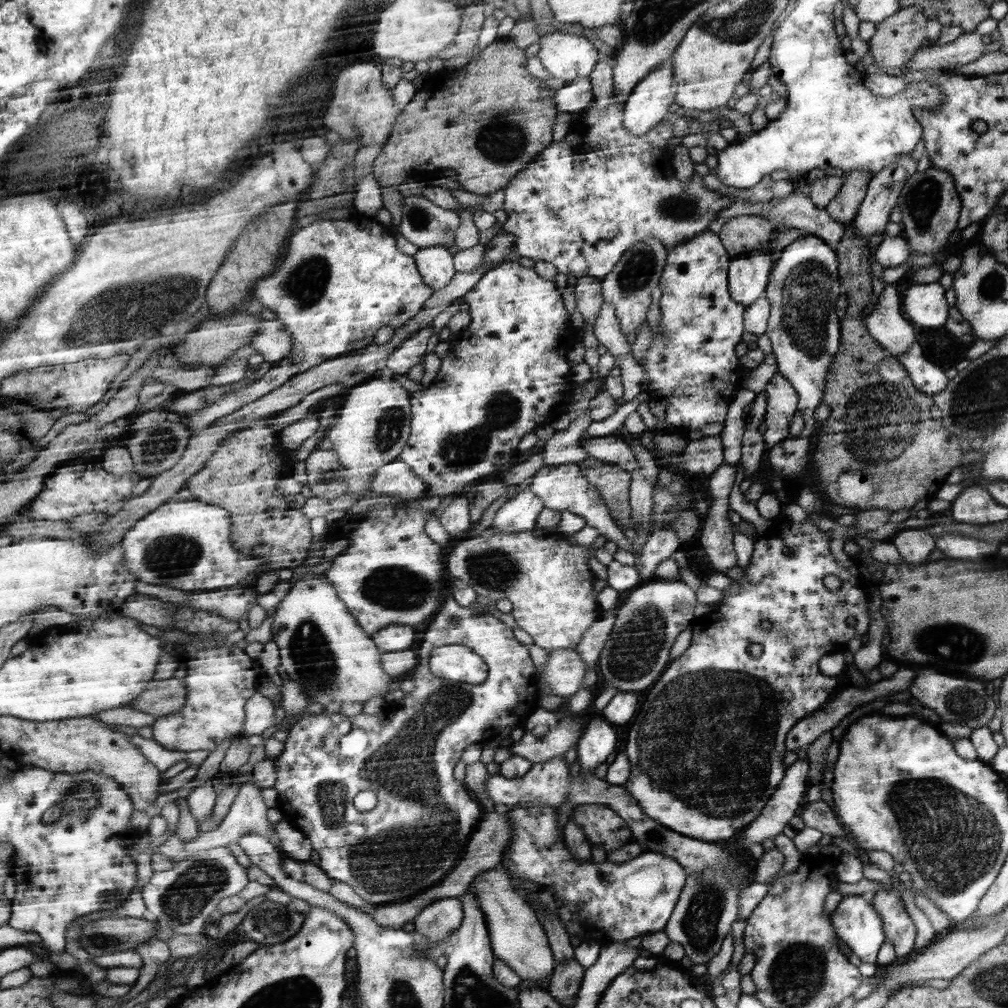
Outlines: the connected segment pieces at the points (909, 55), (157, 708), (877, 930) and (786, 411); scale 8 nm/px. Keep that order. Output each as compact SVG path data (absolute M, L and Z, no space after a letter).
M910 6L908 8L900 8L900 10L896 11L896 14L883 21L875 24L876 32L867 42L869 44L869 52L872 53L874 63L880 68L896 67L904 69L906 62L911 60L924 44L928 45L926 35L928 34L929 17L926 16L924 9Z
M180 678L152 680L146 691L130 707L154 717L166 717L182 711L186 704L186 684Z
M846 895L831 913L837 936L862 963L876 963L880 946L886 941L884 921L868 896Z
M778 372L767 382L763 393L767 404L764 417L767 428L763 437L768 452L790 434L788 426L794 412L800 408L800 397L789 379Z

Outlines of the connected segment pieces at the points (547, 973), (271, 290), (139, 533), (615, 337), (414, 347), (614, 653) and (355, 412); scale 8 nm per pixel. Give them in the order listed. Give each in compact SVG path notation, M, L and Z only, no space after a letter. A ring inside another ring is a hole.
M497 867L476 875L473 886L475 886L473 892L476 892L481 911L485 913L485 920L489 927L489 938L492 941L496 959L506 961L506 964L509 964L510 968L513 968L522 980L536 981L538 985L535 987L548 991L548 987L541 987L540 982L546 978L550 980L558 960L553 955L549 936L537 917L534 906L514 888L508 872Z
M352 217L347 220L335 220L335 219L321 219L313 222L307 226L299 227L295 229L294 235L290 237L290 243L286 245L286 253L282 256L281 263L271 272L271 274L265 279L260 279L253 288L253 300L258 299L264 306L282 321L281 325L293 336L293 352L291 352L284 360L280 363L274 363L269 371L260 378L249 380L248 383L240 388L231 390L226 396L223 396L220 400L217 400L214 404L199 410L198 412L190 412L182 415L182 423L187 426L187 430L191 432L204 431L210 424L221 418L237 411L239 408L245 406L245 404L253 403L255 400L261 399L262 396L268 395L269 392L276 391L282 384L288 383L293 376L300 375L301 372L308 371L309 368L317 367L318 364L322 364L325 360L330 360L339 356L351 355L354 352L360 351L375 342L376 334L382 327L392 326L400 328L406 325L414 316L417 316L422 308L425 306L426 300L432 296L433 289L425 283L424 277L421 275L420 270L417 268L417 264L414 264L412 256L406 256L404 252L398 250L396 246L396 240L394 236L390 234L372 234L372 230L368 228L362 228L360 222L352 222Z
M177 498L168 500L166 503L161 504L156 510L150 512L150 514L147 514L144 518L137 520L136 524L123 534L121 543L125 548L125 567L130 569L130 572L138 577L140 582L155 584L156 586L169 586L183 591L213 591L216 589L240 586L241 582L244 582L250 574L256 574L258 570L263 568L263 560L258 557L246 556L245 553L241 553L238 549L234 548L232 541L232 519L230 513L225 508L220 508L218 505L206 504L206 501L198 502L198 500L193 499L182 502L182 500Z
M602 304L593 323L593 332L599 343L606 346L614 358L621 358L632 353L632 347L616 319L616 310L610 304Z
M432 326L419 330L388 355L385 363L394 374L406 375L412 367L422 362L422 356L427 354L428 339L433 334Z
M654 578L628 592L629 597L615 608L616 620L598 660L602 678L614 691L640 692L650 688L668 667L668 652L676 636L694 618L696 596L682 579Z
M380 376L368 378L359 385L354 385L346 400L338 406L338 418L327 430L328 437L333 444L334 452L340 458L348 476L349 490L352 496L362 498L372 487L372 480L376 476L378 467L385 467L401 455L405 444L409 440L410 395L398 382L384 382ZM376 410L402 410L402 412L376 412ZM375 472L375 473L374 473ZM372 473L374 475L372 476Z

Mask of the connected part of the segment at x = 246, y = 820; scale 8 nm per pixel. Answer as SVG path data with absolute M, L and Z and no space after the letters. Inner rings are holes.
M249 774L245 777L247 784L241 785L234 802L230 807L230 811L226 814L225 818L219 822L218 828L212 832L200 832L197 837L185 844L185 850L196 853L202 850L210 850L211 848L226 847L230 842L239 842L239 840L249 832L259 834L264 838L270 840L271 836L277 835L274 829L271 829L271 822L266 817L269 807L262 798L261 790L256 786L254 777ZM251 780L251 781L249 781ZM251 782L251 784L250 784Z

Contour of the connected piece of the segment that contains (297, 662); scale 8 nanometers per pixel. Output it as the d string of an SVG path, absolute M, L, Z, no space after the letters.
M308 573L304 579L297 579L275 610L276 617L272 625L274 635L271 640L278 645L282 674L302 686L302 691L312 699L312 703L324 708L330 702L365 703L379 696L386 699L392 676L382 669L380 650L374 646L370 633L362 630L325 573Z

